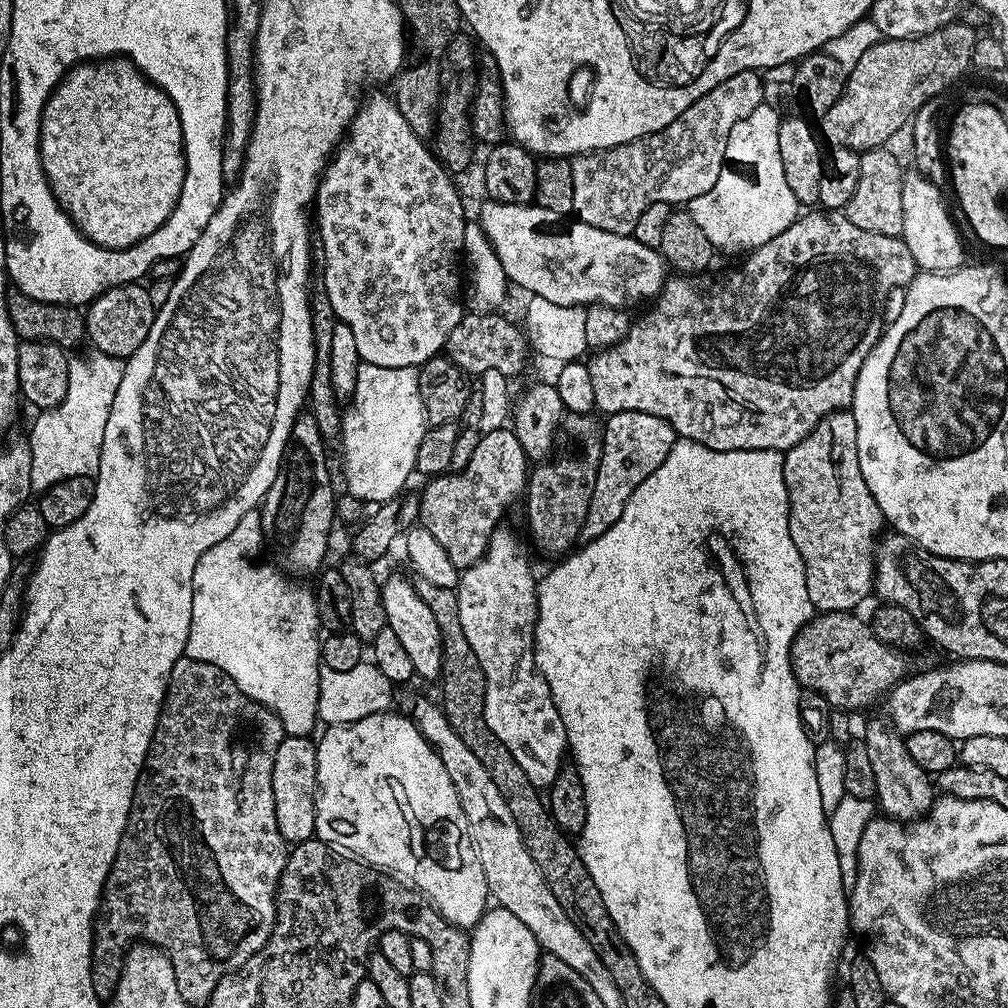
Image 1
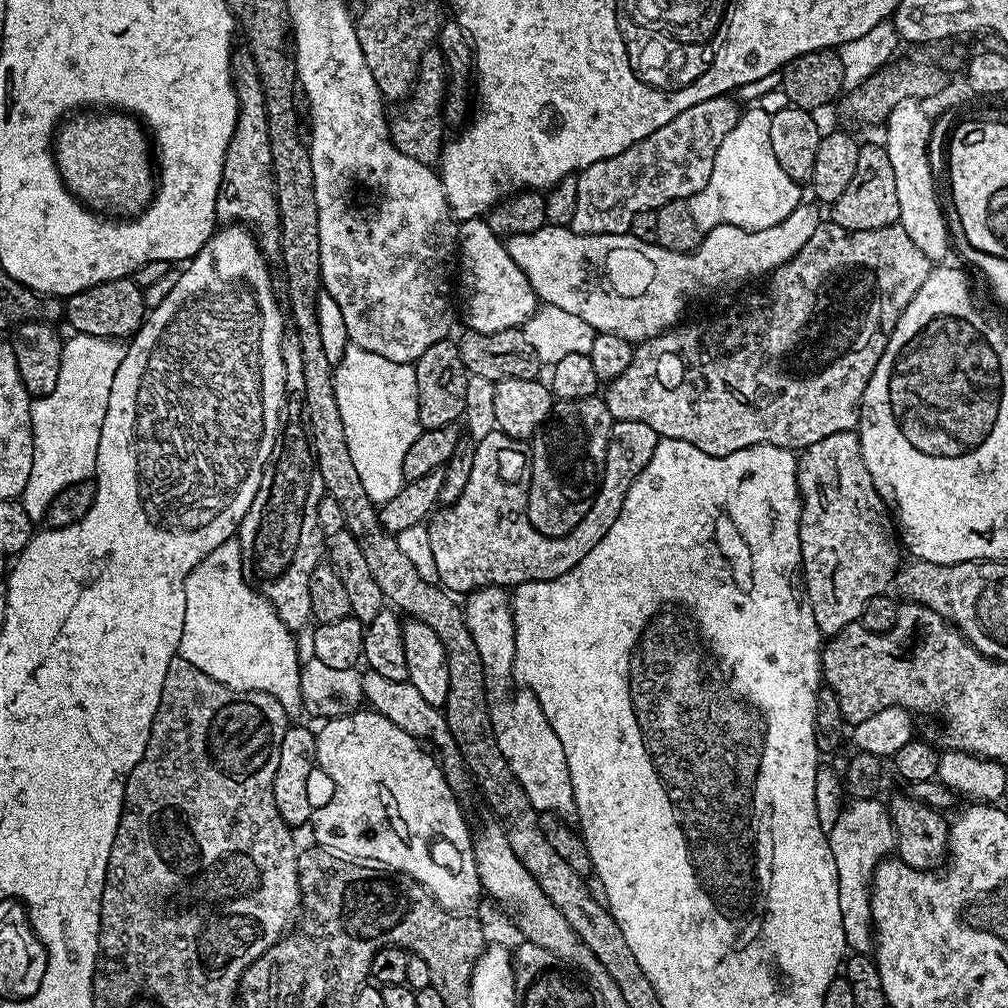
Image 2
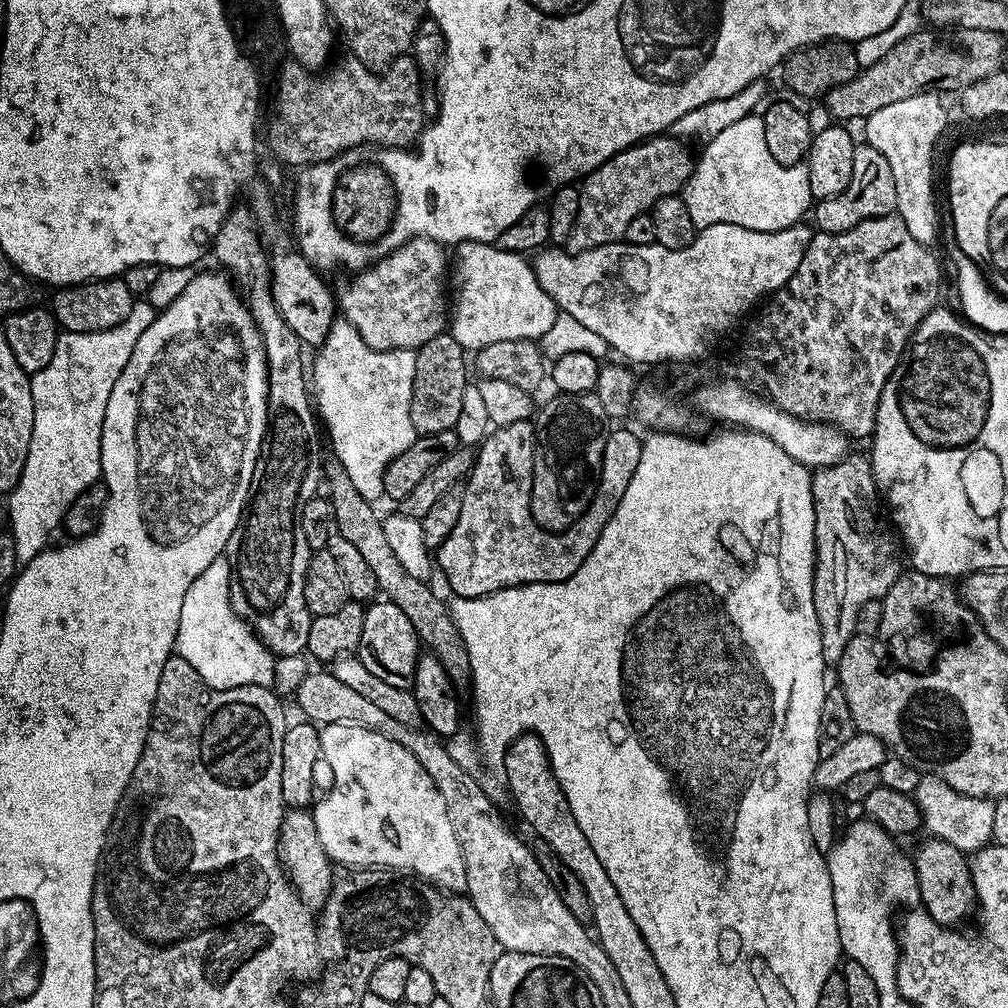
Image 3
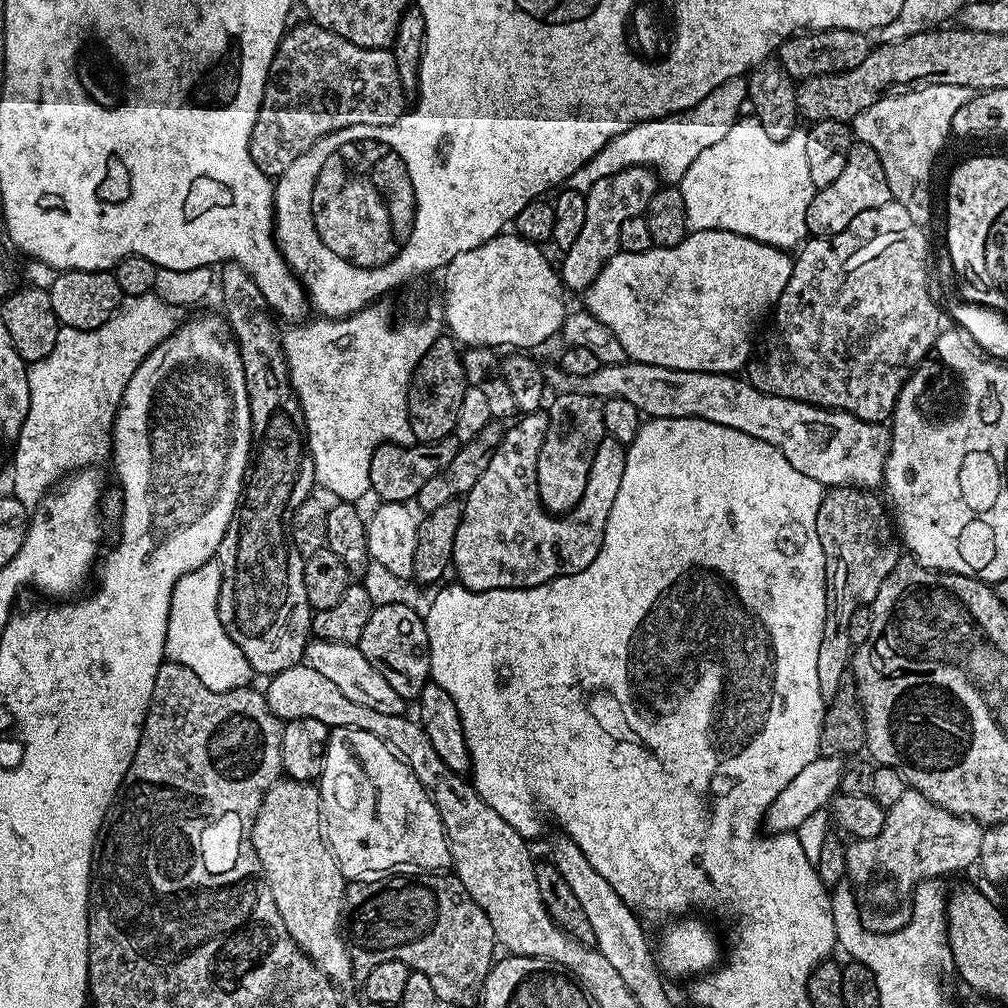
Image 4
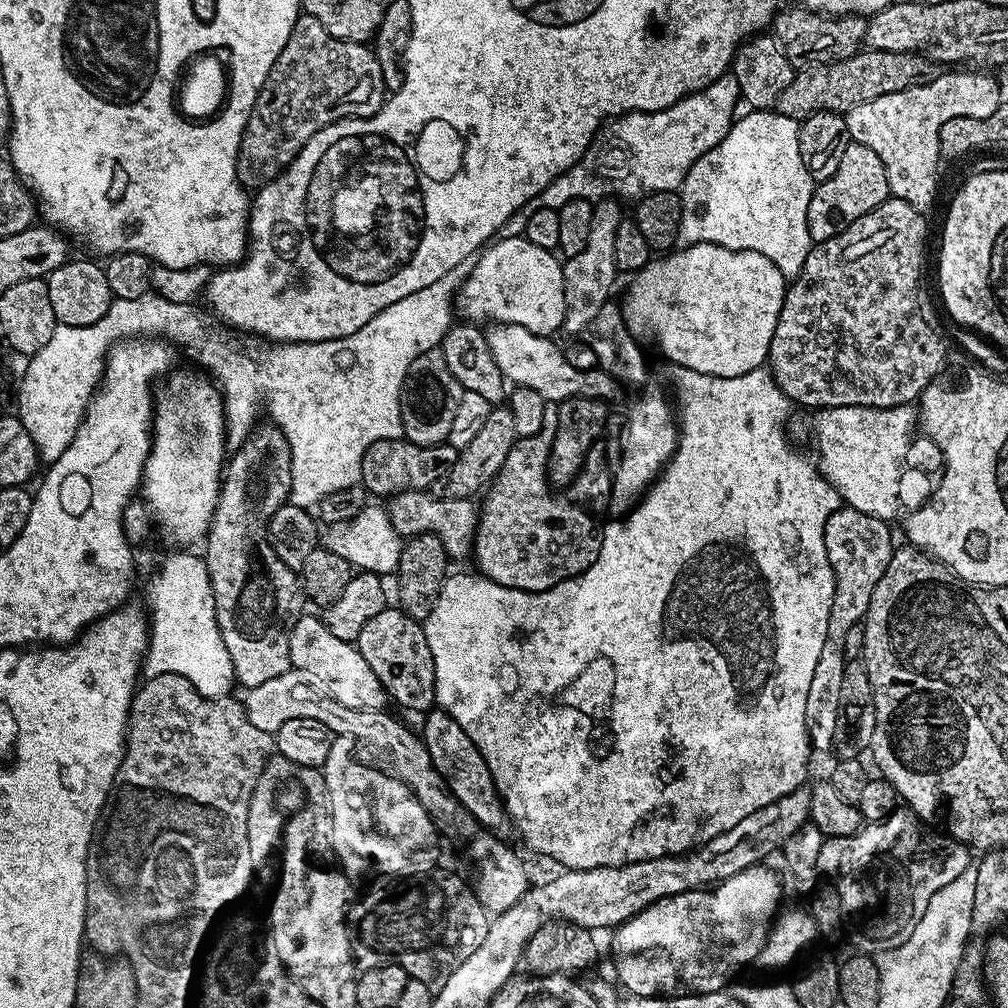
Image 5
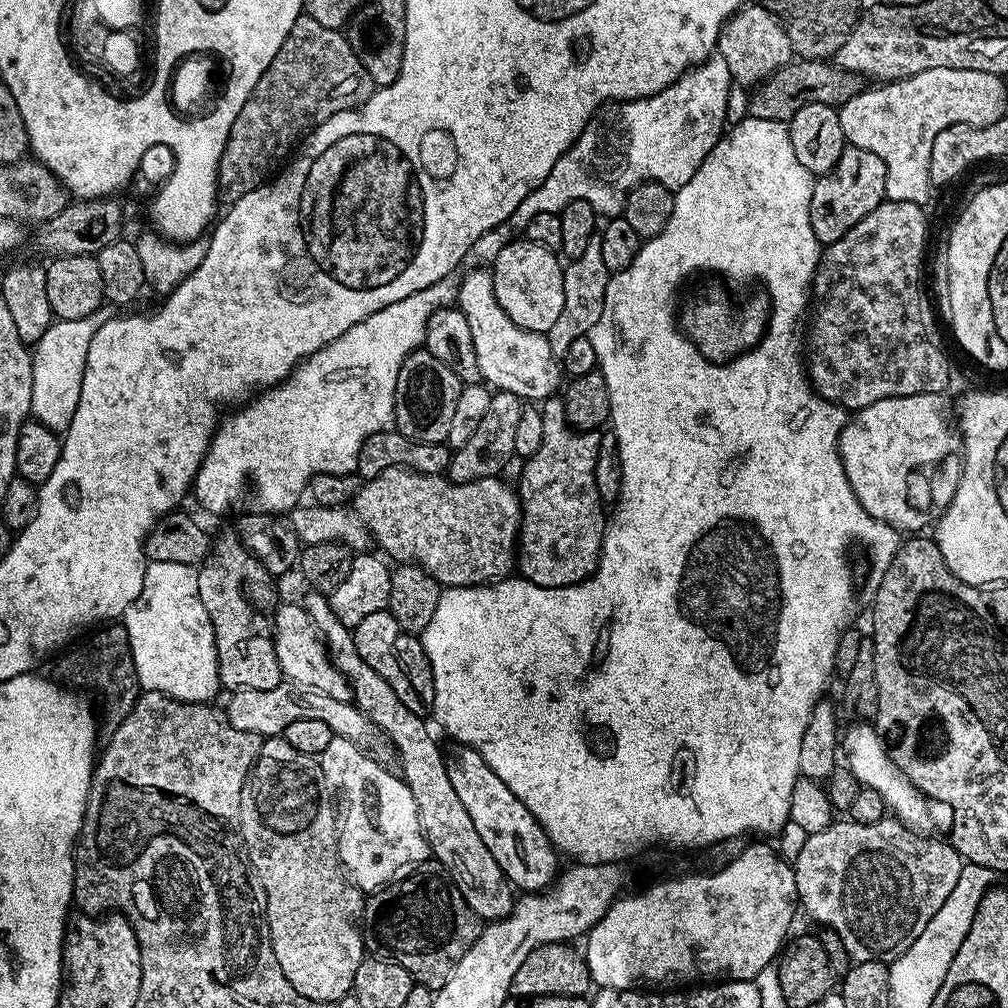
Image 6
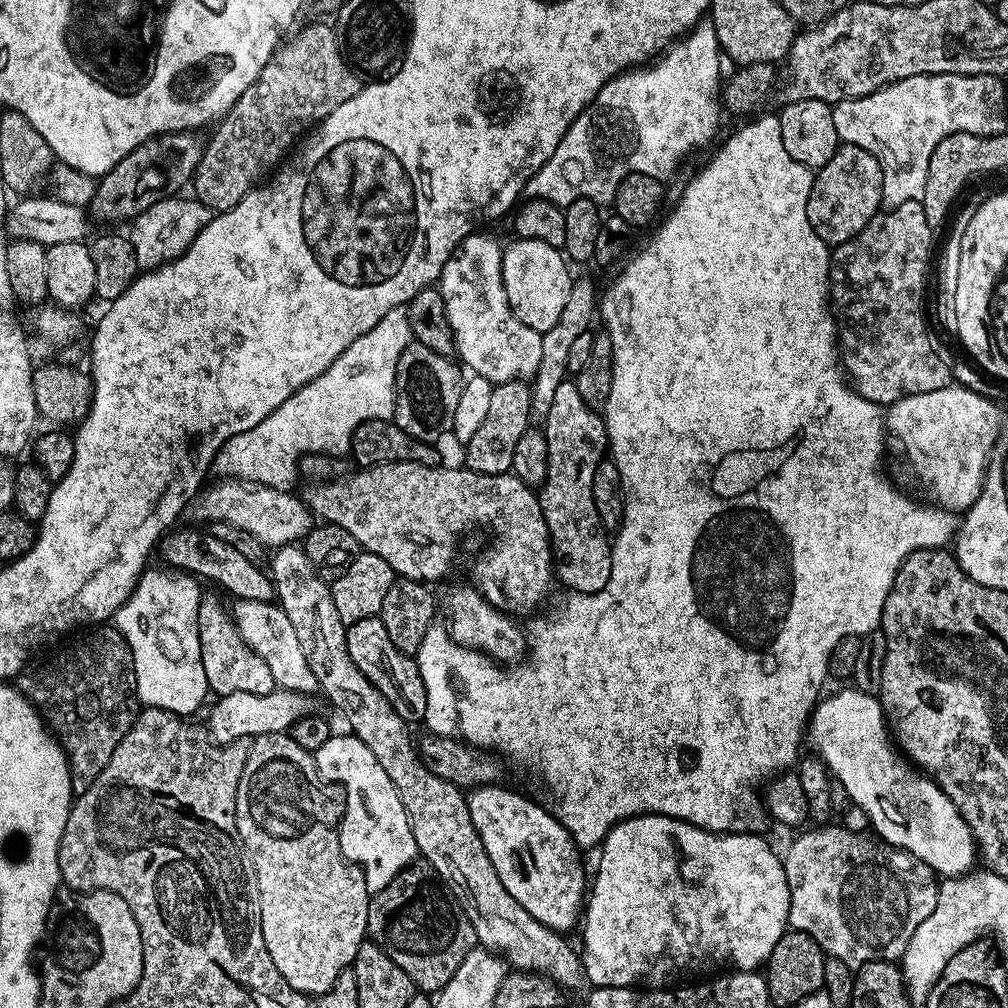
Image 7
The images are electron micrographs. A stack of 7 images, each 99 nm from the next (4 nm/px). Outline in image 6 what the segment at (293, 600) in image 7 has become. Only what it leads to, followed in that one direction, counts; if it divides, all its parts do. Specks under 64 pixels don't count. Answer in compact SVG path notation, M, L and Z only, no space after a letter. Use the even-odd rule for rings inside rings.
M315 590L309 593L302 600L302 606L314 622L336 668L343 676L348 677L356 707L372 719L392 741L398 764L400 760L399 775L408 785L410 794L414 794L420 825L428 839L428 847L434 860L436 856L435 863L451 876L462 898L466 898L470 910L481 921L491 922L507 916L512 911L514 889L498 862L494 862L494 854L486 850L486 842L482 842L478 830L474 830L474 822L470 819L470 814L466 814L454 786L450 786L450 774L446 774L444 765L445 753L442 748L440 752L435 738L424 729L425 717L414 714L414 710L407 708L398 698L398 694L390 690L390 682L386 682L386 678L382 678L382 674L378 674L378 670L370 667L358 654L350 629L338 622L334 610L328 604L328 596Z

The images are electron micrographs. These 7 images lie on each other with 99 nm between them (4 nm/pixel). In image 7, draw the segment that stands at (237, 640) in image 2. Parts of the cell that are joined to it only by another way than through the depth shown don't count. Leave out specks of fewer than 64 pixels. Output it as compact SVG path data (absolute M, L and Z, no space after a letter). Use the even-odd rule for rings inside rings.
M177 570L164 571L145 571L136 581L128 601L117 610L114 626L126 638L132 651L141 705L188 718L210 696L198 640L198 606L202 589L191 575Z

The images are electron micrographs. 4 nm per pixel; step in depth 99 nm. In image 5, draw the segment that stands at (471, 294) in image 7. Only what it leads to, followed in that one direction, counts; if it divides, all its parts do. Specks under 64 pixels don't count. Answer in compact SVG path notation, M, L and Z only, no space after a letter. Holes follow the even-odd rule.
M493 323L491 327L486 332L488 349L509 385L538 390L538 394L542 394L542 398L549 402L569 400L575 396L612 402L622 389L621 381L599 366L590 370L574 370L574 366L566 362L564 348L556 345L555 339L539 336L513 324Z

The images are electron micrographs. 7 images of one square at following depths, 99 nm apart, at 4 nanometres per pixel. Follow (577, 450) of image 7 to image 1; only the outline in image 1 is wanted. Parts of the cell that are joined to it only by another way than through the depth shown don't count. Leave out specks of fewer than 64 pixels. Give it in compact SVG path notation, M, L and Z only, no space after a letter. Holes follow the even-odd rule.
M613 412L603 421L604 440L602 441L602 458L596 475L596 489L590 498L590 506L586 514L584 531L585 541L598 538L622 518L622 510L626 510L626 502L630 502L630 494L666 462L666 454L676 445L676 431L668 420L654 418L654 414L641 412ZM505 426L481 435L468 465L455 474L434 476L419 493L419 523L434 536L453 566L459 570L472 567L484 556L490 538L501 527L504 511L523 497L530 475L530 461L518 442L516 433Z

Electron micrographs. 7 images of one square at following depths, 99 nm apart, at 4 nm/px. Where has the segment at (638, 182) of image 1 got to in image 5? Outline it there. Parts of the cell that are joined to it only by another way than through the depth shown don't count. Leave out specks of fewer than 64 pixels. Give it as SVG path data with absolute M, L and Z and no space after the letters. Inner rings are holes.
M605 198L595 201L590 218L590 235L586 237L586 250L574 254L563 261L564 265L564 323L563 331L583 333L589 324L598 318L598 310L609 303L612 287L618 273L614 262L614 233L622 219L622 213L615 199Z

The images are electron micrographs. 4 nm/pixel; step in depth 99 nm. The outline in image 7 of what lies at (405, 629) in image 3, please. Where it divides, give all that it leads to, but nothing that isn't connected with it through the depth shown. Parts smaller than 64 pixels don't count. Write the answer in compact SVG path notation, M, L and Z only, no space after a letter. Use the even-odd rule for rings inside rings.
M379 616L362 618L362 622L347 625L346 650L350 654L350 662L354 662L366 678L370 678L372 685L383 694L386 702L390 702L390 706L394 706L404 721L423 718L426 714L426 682L422 682L415 659L390 642L390 634L386 634L386 626L382 626Z

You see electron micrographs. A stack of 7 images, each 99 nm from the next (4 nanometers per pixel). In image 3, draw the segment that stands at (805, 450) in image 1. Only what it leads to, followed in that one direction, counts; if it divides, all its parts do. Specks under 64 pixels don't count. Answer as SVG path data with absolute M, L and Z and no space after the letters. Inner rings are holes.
M849 454L824 468L815 469L812 497L816 515L814 606L822 634L822 658L825 665L835 666L856 632L858 610L862 610L866 602L884 598L895 586L900 576L900 556L896 553L897 537L888 533L889 521L880 517L882 500L867 455Z

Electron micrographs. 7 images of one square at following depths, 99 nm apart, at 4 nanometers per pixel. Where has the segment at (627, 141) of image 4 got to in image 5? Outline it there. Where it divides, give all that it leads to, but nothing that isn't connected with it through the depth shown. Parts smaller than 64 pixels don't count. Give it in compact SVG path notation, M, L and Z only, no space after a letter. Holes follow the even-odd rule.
M725 74L719 76L710 86L706 86L703 92L694 92L690 96L683 96L674 106L670 106L666 110L658 110L657 112L627 112L624 116L617 116L607 121L601 127L600 131L593 136L590 146L584 151L582 158L578 162L574 162L574 166L570 166L570 170L566 170L558 178L554 178L554 182L550 182L550 186L546 186L546 190L542 190L539 196L535 196L532 201L520 207L510 218L506 218L506 222L500 227L499 235L501 237L522 236L526 230L526 222L530 219L530 214L534 214L534 210L538 210L539 208L555 208L559 210L562 206L566 206L566 202L570 202L571 200L590 200L595 202L605 198L621 198L620 196L639 198L649 192L676 192L683 188L684 179L690 174L690 166L694 166L694 162L698 162L698 158L702 158L702 154L706 154L706 150L714 150L714 146L718 146L718 142L722 142L722 138L726 138L726 134L732 129L734 117L737 115L736 104L739 105L740 103L738 78L734 78L730 74Z

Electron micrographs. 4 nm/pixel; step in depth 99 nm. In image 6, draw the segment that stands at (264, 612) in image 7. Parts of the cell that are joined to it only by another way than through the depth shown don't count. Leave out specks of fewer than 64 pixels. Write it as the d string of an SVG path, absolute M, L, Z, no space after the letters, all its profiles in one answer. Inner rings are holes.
M281 603L277 607L274 613L274 639L280 671L285 681L301 688L311 688L322 694L330 694L330 698L347 701L353 699L348 677L343 676L330 659L328 649L320 633L316 631L314 622L299 603Z

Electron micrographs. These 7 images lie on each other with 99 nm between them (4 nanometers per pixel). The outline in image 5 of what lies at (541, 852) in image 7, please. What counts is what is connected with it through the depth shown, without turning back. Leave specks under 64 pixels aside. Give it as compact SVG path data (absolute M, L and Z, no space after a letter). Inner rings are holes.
M432 710L423 717L424 732L422 739L438 774L448 784L448 788L458 798L458 802L476 820L481 829L487 830L501 838L507 837L510 832L508 811L500 800L498 790L494 786L494 778L474 742L470 742L470 734L450 718L450 714L439 710Z

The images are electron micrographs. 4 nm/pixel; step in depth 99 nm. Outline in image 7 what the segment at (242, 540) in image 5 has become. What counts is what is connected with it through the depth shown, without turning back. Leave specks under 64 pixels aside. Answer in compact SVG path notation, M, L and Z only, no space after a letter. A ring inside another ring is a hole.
M208 594L201 595L198 606L198 640L209 693L221 697L226 694L270 694L277 691L270 666L266 666L266 662L254 654L242 634L238 634L236 621L232 619L229 609L223 608Z

